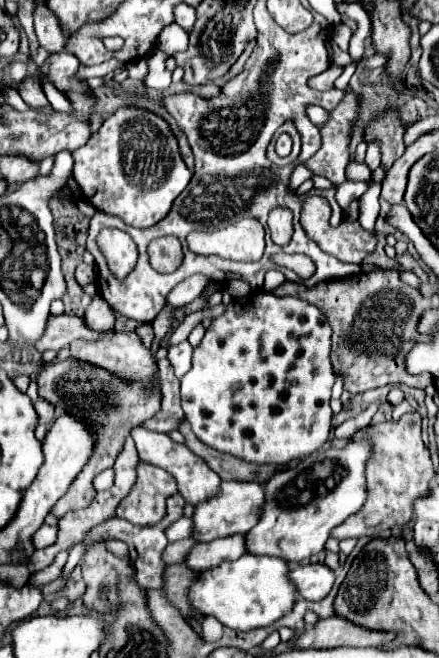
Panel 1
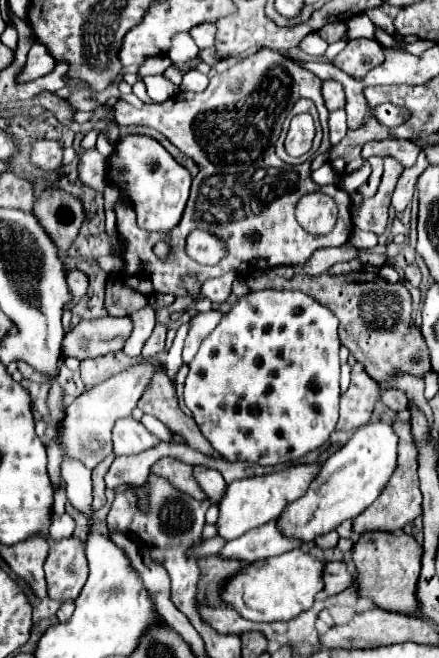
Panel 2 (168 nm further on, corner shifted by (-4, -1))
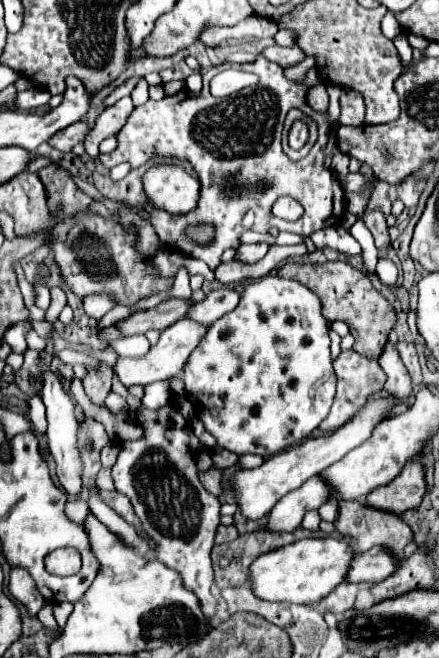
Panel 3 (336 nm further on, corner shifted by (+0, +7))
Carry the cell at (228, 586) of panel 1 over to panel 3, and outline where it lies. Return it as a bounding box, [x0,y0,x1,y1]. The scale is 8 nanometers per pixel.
[251,537,355,603]

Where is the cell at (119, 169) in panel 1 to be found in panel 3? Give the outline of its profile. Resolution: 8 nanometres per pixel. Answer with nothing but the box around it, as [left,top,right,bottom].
[143,165,199,213]

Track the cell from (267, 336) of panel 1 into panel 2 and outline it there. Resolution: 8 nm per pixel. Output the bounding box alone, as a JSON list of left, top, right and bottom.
[185,291,339,465]

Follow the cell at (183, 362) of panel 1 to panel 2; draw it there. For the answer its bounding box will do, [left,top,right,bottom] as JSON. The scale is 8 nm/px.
[183,309,223,363]

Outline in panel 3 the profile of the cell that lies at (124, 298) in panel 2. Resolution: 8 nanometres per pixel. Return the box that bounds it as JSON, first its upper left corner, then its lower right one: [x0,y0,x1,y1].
[83,295,115,319]

